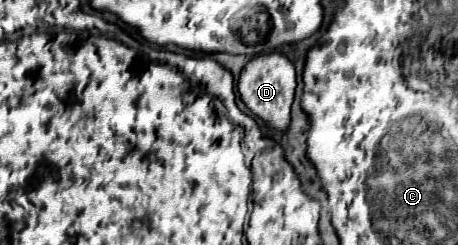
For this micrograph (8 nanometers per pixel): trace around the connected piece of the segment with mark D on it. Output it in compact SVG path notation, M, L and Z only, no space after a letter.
M268 51L254 55L240 73L238 81L238 91L242 103L256 115L260 117L270 129L276 131L286 131L290 125L290 105L294 99L294 89L296 89L296 71L294 65L278 51Z

